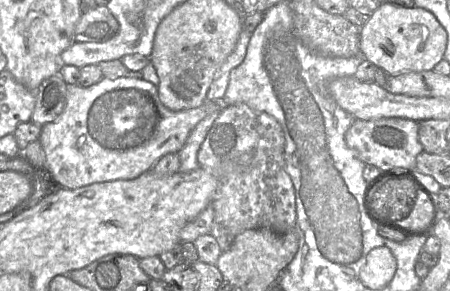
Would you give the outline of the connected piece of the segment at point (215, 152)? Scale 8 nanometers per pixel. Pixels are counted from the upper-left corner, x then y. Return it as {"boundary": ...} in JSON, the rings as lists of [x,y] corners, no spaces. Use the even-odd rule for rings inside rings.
{"boundary":[[[244,104],[223,105],[198,152],[199,167],[219,179],[212,201],[214,221],[211,235],[217,240],[221,252],[228,250],[236,236],[245,230],[267,228],[285,233],[295,229],[296,195],[293,182],[285,170],[284,147],[283,129],[273,116]]]}

